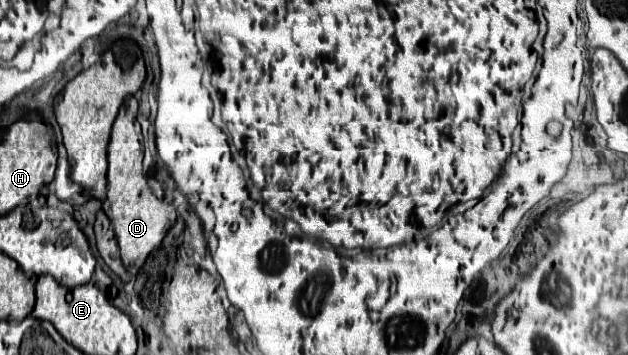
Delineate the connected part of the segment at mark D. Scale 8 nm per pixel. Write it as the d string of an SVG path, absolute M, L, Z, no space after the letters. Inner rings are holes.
M129 97L113 123L111 141L109 141L109 191L103 201L103 211L109 215L115 227L115 235L121 249L123 265L131 275L135 275L149 253L161 245L163 237L175 223L175 207L165 199L157 199L155 193L147 185L147 177L141 169L143 161L143 135L137 123L137 99Z

